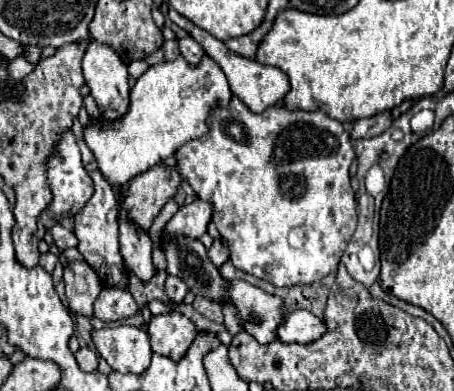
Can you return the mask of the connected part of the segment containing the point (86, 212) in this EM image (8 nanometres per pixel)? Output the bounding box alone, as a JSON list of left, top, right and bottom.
[71,120,127,288]

